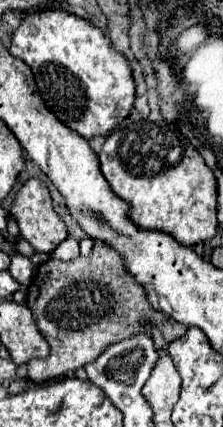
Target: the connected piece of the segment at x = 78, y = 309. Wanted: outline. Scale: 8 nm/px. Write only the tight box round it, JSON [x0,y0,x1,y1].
[26,240,188,382]

